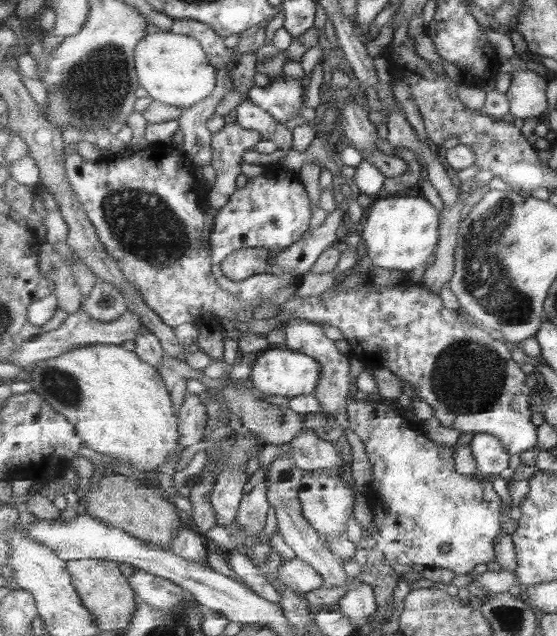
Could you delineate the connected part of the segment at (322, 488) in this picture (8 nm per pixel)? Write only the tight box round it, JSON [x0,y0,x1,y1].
[298,469,355,546]

